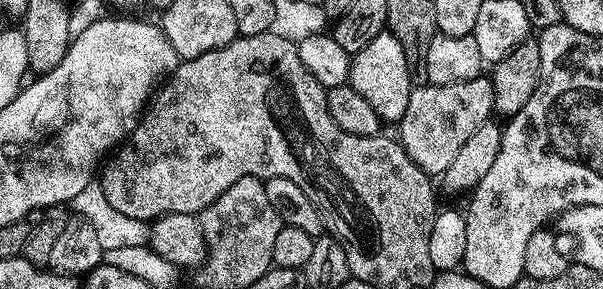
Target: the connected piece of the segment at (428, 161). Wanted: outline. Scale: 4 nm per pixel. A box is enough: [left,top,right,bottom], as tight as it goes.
[397,75,494,175]

